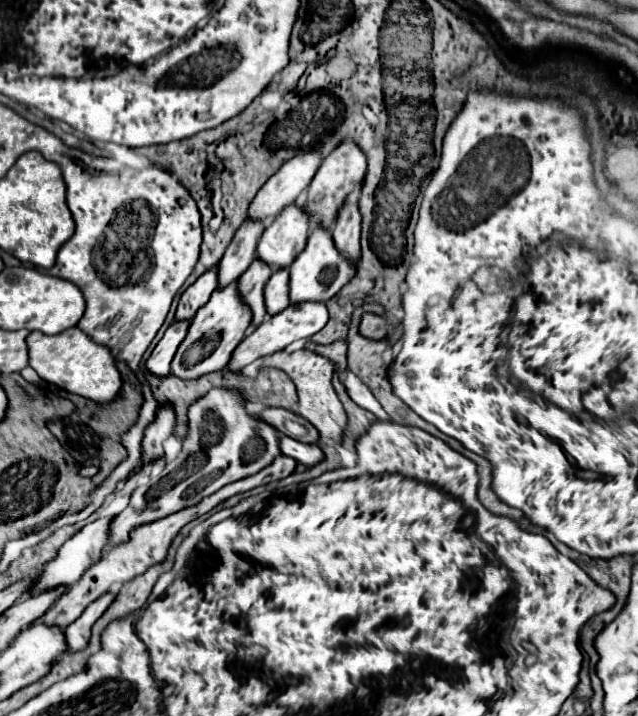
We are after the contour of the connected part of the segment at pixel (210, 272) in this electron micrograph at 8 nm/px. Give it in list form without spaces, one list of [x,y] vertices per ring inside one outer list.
[[[209,267],[201,277],[195,279],[193,285],[189,285],[181,293],[175,317],[191,319],[195,315],[195,309],[199,309],[199,305],[203,305],[203,301],[207,301],[207,297],[211,295],[211,289],[215,289],[215,285],[217,285],[217,267]]]

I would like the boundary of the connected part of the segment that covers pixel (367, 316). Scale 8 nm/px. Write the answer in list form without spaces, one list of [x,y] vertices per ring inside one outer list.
[[[363,313],[361,315],[361,321],[359,321],[359,333],[363,337],[385,337],[385,331],[383,331],[383,317],[375,315],[375,313]]]

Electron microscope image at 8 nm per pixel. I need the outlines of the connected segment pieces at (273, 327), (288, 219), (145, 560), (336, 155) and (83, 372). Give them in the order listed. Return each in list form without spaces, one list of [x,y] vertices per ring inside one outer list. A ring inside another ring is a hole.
[[[303,301],[303,303],[289,303],[289,307],[285,307],[281,313],[269,317],[267,321],[263,321],[261,325],[257,325],[233,351],[233,357],[229,361],[231,369],[243,369],[247,363],[251,363],[253,359],[261,357],[261,355],[269,355],[275,351],[285,349],[289,343],[303,339],[303,337],[311,337],[313,333],[317,333],[319,329],[325,327],[329,315],[327,315],[327,307],[321,301]]]
[[[297,203],[287,205],[273,223],[263,231],[257,255],[273,267],[289,267],[295,253],[303,249],[311,229],[311,215],[305,213]]]
[[[279,455],[279,457],[275,457],[275,461],[273,461],[271,465],[267,465],[267,467],[261,469],[259,473],[249,475],[249,477],[243,477],[243,479],[233,481],[233,483],[227,483],[225,487],[221,487],[221,489],[215,491],[213,495],[205,497],[205,499],[199,501],[197,505],[185,507],[185,509],[181,509],[181,511],[177,511],[177,513],[171,513],[171,515],[161,517],[161,519],[157,519],[157,521],[143,523],[143,525],[135,527],[135,529],[129,533],[129,539],[127,539],[125,543],[119,543],[119,545],[111,547],[105,555],[101,555],[101,559],[99,559],[97,563],[93,563],[91,569],[87,569],[87,571],[83,573],[83,577],[81,577],[75,585],[71,585],[63,597],[59,597],[59,601],[55,601],[55,605],[41,617],[41,621],[47,621],[47,625],[67,627],[73,619],[77,619],[77,615],[79,615],[91,601],[95,601],[97,597],[101,597],[113,583],[125,583],[125,581],[129,581],[129,579],[133,579],[133,577],[137,577],[137,575],[141,575],[141,573],[143,573],[147,567],[151,567],[153,563],[161,563],[161,561],[165,559],[165,555],[167,555],[167,549],[169,549],[173,537],[179,533],[179,529],[181,529],[183,525],[187,525],[189,521],[201,517],[203,513],[209,513],[215,505],[219,505],[221,501],[225,501],[225,499],[229,499],[229,497],[233,497],[233,495],[237,495],[237,493],[245,493],[245,491],[249,491],[249,489],[253,489],[253,487],[267,485],[267,483],[271,483],[271,481],[277,481],[277,479],[283,479],[283,477],[291,475],[291,473],[295,471],[295,465],[297,465],[295,459],[291,459],[291,457],[287,457],[287,455]]]
[[[343,141],[323,159],[311,179],[307,189],[307,205],[311,205],[315,197],[325,197],[321,203],[327,203],[329,199],[333,199],[333,203],[343,203],[353,189],[353,183],[363,181],[365,169],[367,157],[359,145],[353,141]],[[335,159],[339,159],[339,167],[335,167]]]
[[[71,327],[59,335],[45,335],[39,331],[31,331],[27,337],[27,345],[29,345],[29,365],[47,383],[53,383],[69,393],[81,395],[95,403],[107,403],[115,399],[115,395],[121,389],[121,375],[115,367],[111,351],[105,345],[91,341],[91,337],[87,337],[79,327]],[[75,369],[79,369],[79,373],[73,373]]]

